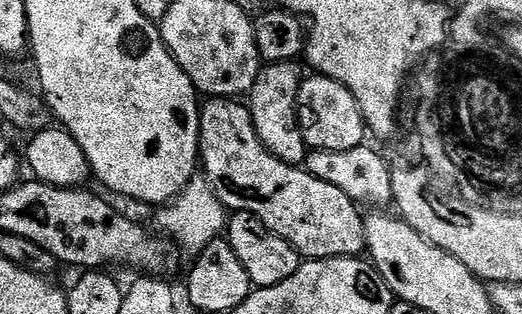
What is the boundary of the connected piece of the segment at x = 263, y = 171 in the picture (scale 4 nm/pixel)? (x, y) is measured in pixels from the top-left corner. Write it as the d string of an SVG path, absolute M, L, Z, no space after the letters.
M209 98L200 105L199 164L205 168L204 183L208 184L226 209L233 212L250 212L267 230L283 238L305 260L326 260L344 256L360 257L366 251L365 224L358 205L339 186L315 178L304 167L285 164L261 144L253 129L249 109L244 103L229 98Z

